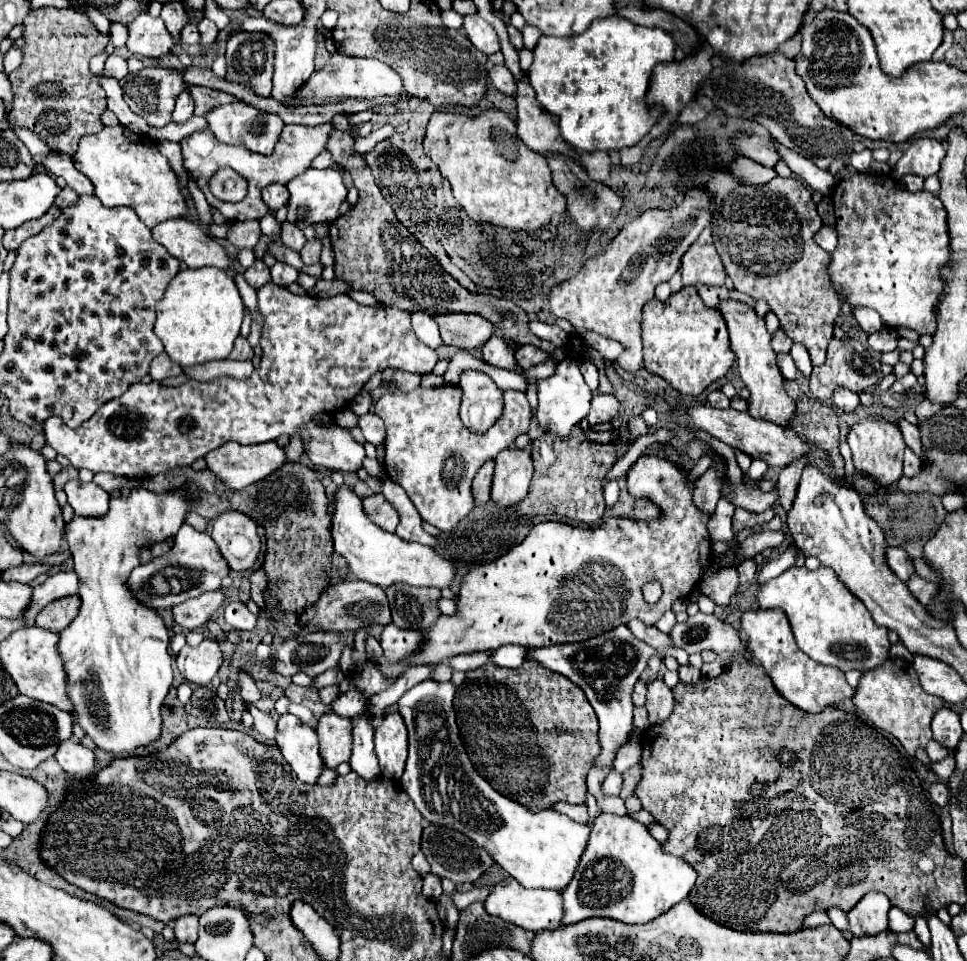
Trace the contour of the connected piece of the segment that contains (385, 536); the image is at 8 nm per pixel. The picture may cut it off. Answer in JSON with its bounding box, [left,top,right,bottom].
[332,485,454,589]

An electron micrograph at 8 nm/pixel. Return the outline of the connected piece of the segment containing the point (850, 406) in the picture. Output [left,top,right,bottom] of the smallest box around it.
[832,387,860,413]

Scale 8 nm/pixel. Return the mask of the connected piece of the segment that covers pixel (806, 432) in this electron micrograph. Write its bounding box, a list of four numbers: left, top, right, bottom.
[784,381,844,477]

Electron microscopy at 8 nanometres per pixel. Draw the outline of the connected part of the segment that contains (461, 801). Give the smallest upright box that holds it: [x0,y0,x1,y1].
[398,679,590,889]

